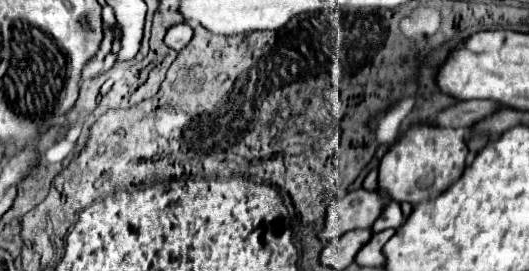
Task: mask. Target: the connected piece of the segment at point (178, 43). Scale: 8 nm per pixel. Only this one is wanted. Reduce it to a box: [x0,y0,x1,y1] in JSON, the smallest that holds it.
[165,22,193,52]

